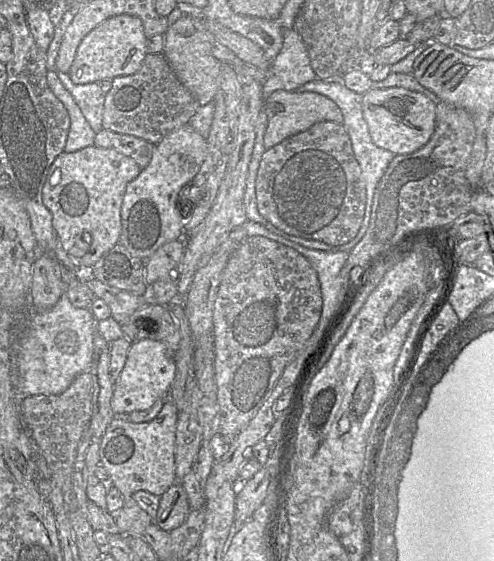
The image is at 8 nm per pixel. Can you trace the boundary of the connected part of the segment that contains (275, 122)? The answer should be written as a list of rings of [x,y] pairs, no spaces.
[[[275,90],[265,97],[263,109],[268,119],[264,134],[266,149],[307,130],[317,122],[331,121],[343,125],[343,115],[337,104],[330,98],[312,91]]]

